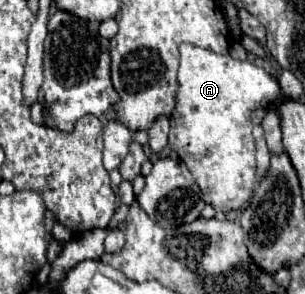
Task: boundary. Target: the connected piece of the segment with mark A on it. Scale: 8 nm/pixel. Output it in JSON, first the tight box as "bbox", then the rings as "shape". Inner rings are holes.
{"bbox":[169,44,281,208],"shape":[[[183,44],[179,50],[179,88],[175,94],[175,110],[169,116],[169,148],[187,164],[203,190],[205,202],[213,208],[215,196],[253,196],[257,174],[251,112],[261,106],[271,106],[271,102],[279,98],[281,88],[277,78],[261,66],[249,60],[235,60],[229,54],[223,56],[191,44]]]}

